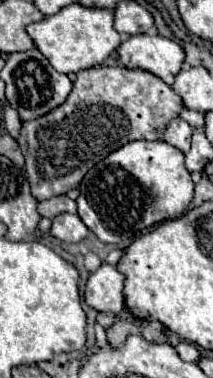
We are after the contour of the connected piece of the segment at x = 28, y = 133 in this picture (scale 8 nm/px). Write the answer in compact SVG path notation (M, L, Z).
M118 64L118 66L88 68L78 72L76 76L78 78L74 82L74 88L62 106L50 110L40 118L22 122L18 144L26 158L26 176L36 200L46 200L52 196L66 194L72 188L78 188L82 178L92 166L96 166L110 152L122 148L132 140L162 140L168 122L180 116L180 112L184 110L182 98L166 82L162 82L158 76L154 76L148 70L126 68Z

